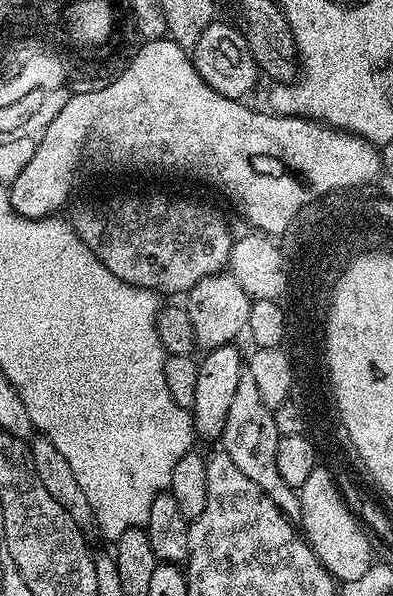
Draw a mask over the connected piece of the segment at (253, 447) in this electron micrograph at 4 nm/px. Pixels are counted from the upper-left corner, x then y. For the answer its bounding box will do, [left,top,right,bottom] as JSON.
[220,373,301,521]

